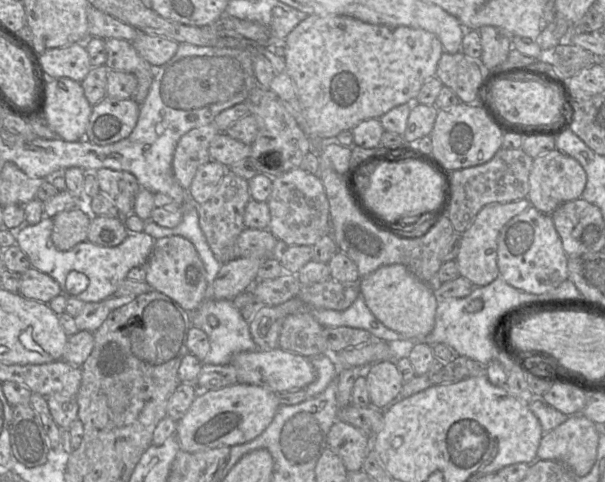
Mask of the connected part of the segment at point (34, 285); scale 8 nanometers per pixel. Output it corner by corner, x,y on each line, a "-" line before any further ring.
32,266
21,274
19,293
42,303
49,303
62,293
57,281

